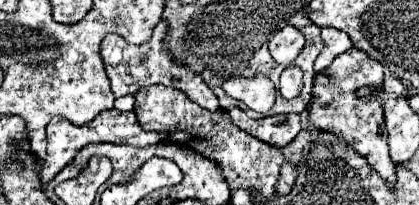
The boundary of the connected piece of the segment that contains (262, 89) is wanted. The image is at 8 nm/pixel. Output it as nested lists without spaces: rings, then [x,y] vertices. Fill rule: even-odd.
[[[263,75],[249,77],[249,79],[245,79],[245,77],[229,77],[225,81],[225,91],[233,99],[243,101],[253,111],[259,111],[259,113],[267,113],[275,103],[275,87]]]

